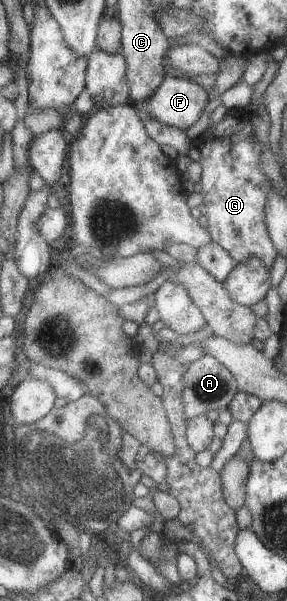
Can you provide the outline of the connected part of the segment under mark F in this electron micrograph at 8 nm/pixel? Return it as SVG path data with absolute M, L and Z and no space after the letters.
M164 76L148 101L137 104L162 125L186 130L202 115L210 97L190 78Z

